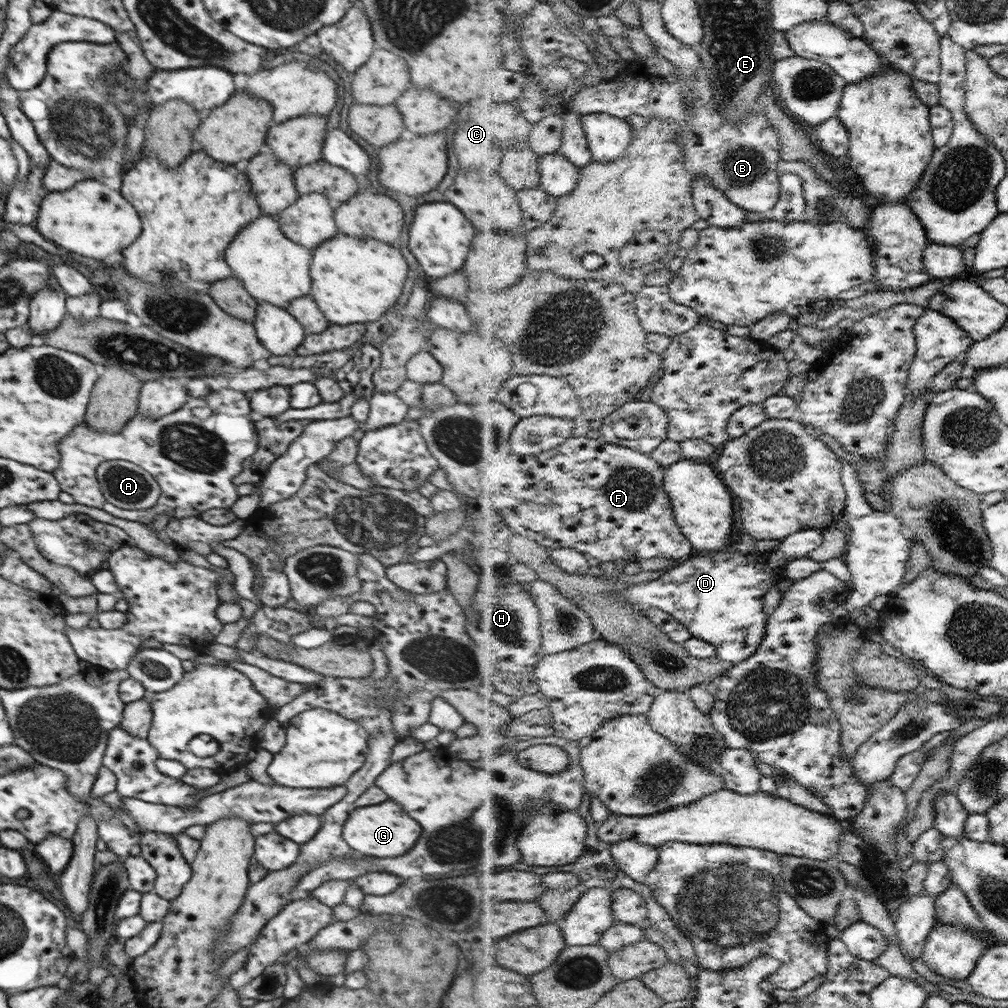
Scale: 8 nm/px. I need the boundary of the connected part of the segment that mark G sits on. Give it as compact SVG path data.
M382 802L382 804L374 804L374 806L364 806L364 808L356 808L346 824L344 824L344 840L348 842L351 850L358 850L364 856L378 856L378 858L396 858L406 854L416 840L420 838L420 824L416 820L412 820L400 804L392 802Z

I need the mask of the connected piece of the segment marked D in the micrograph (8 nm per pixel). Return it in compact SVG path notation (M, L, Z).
M810 529L785 538L783 545L774 551L751 552L748 554L731 549L701 552L699 555L693 555L680 561L676 568L667 569L667 572L655 581L632 585L624 592L624 595L638 607L658 607L670 612L680 622L689 626L695 637L716 645L720 657L737 665L753 657L758 649L762 648L762 643L766 640L766 635L769 632L769 616L765 611L764 600L766 594L774 586L779 586L782 581L786 580L788 565L794 560L808 557L810 552L820 548L825 540L824 531Z

